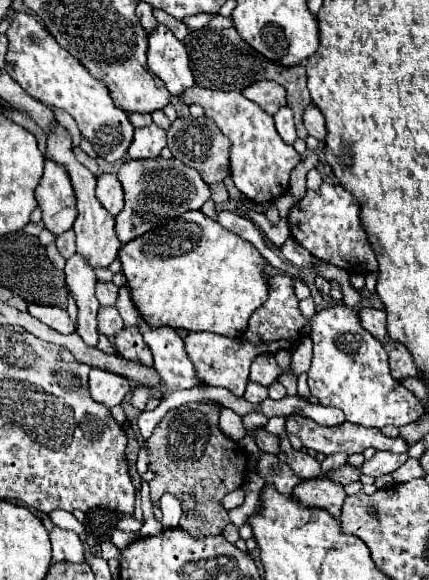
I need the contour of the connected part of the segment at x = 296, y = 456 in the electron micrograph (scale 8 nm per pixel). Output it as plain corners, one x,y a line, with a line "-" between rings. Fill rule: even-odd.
278,435
280,437
280,451
286,453
288,457
288,465
292,467
292,471
302,477
302,479
314,479
314,477
320,477
320,463
306,451
296,451
292,449
290,441
286,435

